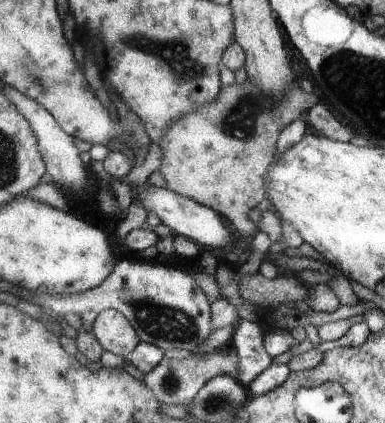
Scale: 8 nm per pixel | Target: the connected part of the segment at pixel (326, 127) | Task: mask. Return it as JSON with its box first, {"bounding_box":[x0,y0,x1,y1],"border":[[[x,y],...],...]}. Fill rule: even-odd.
{"bounding_box":[303,102,356,143],"border":[[[324,102],[323,104],[316,103],[307,114],[304,114],[303,120],[308,126],[308,131],[325,135],[335,141],[348,143],[356,136],[349,126],[344,126],[332,116]]]}

